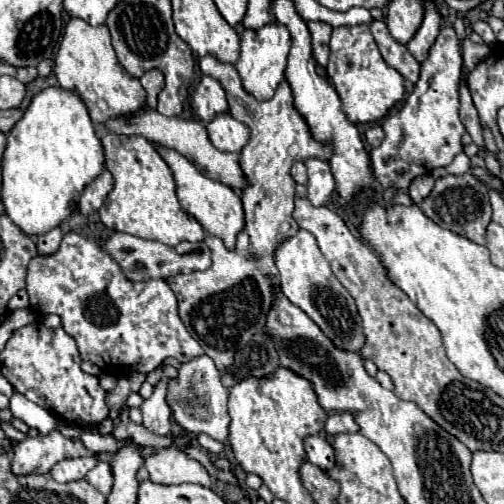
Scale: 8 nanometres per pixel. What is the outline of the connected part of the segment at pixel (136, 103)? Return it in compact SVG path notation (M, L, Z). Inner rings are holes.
M71 19L65 27L63 41L55 55L53 67L57 81L65 89L77 89L89 109L93 123L105 125L109 119L131 117L147 107L147 93L137 77L131 77L117 61L111 47L111 35L107 25L89 25L81 19Z

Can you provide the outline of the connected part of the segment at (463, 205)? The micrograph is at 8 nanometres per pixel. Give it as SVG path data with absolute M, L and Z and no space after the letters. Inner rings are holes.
M473 173L445 175L445 177L437 179L433 191L429 193L429 197L419 207L427 217L431 217L433 221L441 223L449 231L453 231L453 233L457 233L461 237L467 237L477 245L485 245L485 229L491 223L489 189Z

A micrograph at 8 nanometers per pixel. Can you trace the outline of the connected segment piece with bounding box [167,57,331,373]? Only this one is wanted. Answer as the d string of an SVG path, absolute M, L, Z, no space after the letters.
M201 57L199 69L223 85L231 115L251 129L251 139L239 153L239 165L247 177L247 187L241 193L245 227L237 235L233 249L227 249L219 237L207 235L205 243L213 253L213 265L207 271L171 277L167 283L177 295L179 315L185 327L191 331L195 341L199 341L205 355L215 361L217 369L225 373L231 369L237 349L245 347L255 331L265 327L267 313L279 289L275 249L299 231L299 225L293 219L293 179L289 169L297 159L319 157L327 161L331 149L311 137L307 123L293 107L293 95L285 81L279 83L269 101L257 101L253 95L243 91L239 73L233 65L215 61L215 57Z

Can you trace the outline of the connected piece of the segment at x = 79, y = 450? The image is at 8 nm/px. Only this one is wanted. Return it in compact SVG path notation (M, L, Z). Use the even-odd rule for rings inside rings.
M59 431L49 433L47 437L27 437L17 441L13 447L13 463L11 473L15 475L43 475L49 473L51 467L67 457L91 457L93 453L83 447L79 441L65 439Z

